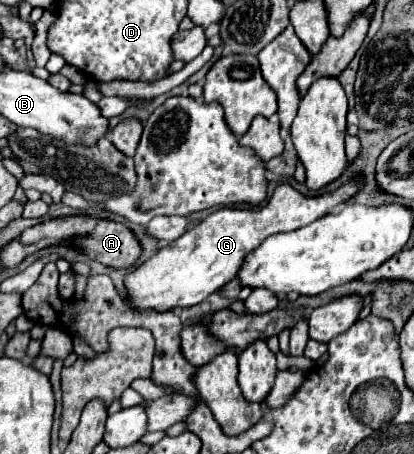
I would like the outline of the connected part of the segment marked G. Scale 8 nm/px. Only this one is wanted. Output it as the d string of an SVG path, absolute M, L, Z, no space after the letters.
M358 174L334 192L304 196L288 182L278 182L266 204L254 208L220 208L188 232L186 226L190 224L190 216L156 216L148 222L146 230L162 242L174 242L160 248L158 254L126 276L126 296L132 300L132 306L140 310L172 310L176 306L186 308L200 304L226 282L236 278L236 272L240 272L244 266L246 256L256 250L272 232L286 232L290 228L310 224L318 216L324 216L348 202L362 186L364 176Z

